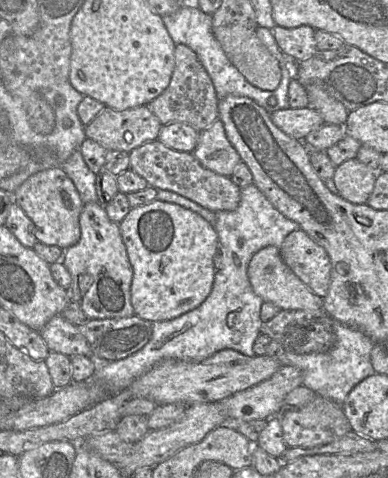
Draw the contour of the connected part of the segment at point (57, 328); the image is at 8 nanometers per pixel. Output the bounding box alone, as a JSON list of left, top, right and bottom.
[40,315,92,358]

